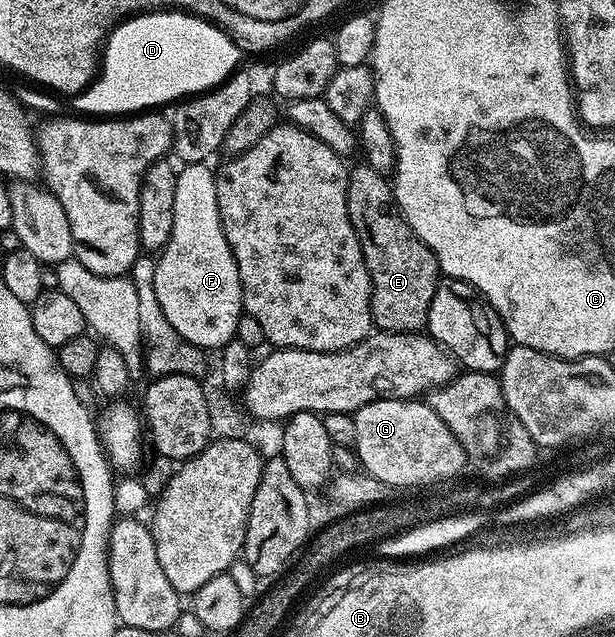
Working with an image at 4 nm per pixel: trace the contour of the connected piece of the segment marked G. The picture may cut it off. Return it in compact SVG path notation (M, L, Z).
M379 399L362 405L354 413L359 466L378 481L394 489L428 487L452 479L466 467L464 450L446 429L446 421L427 402L416 399Z

